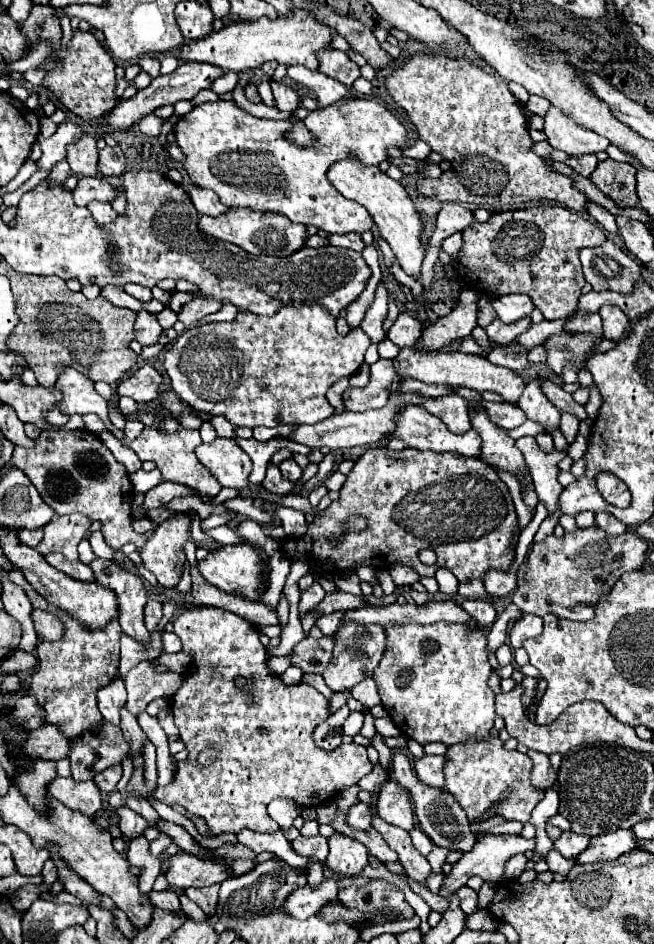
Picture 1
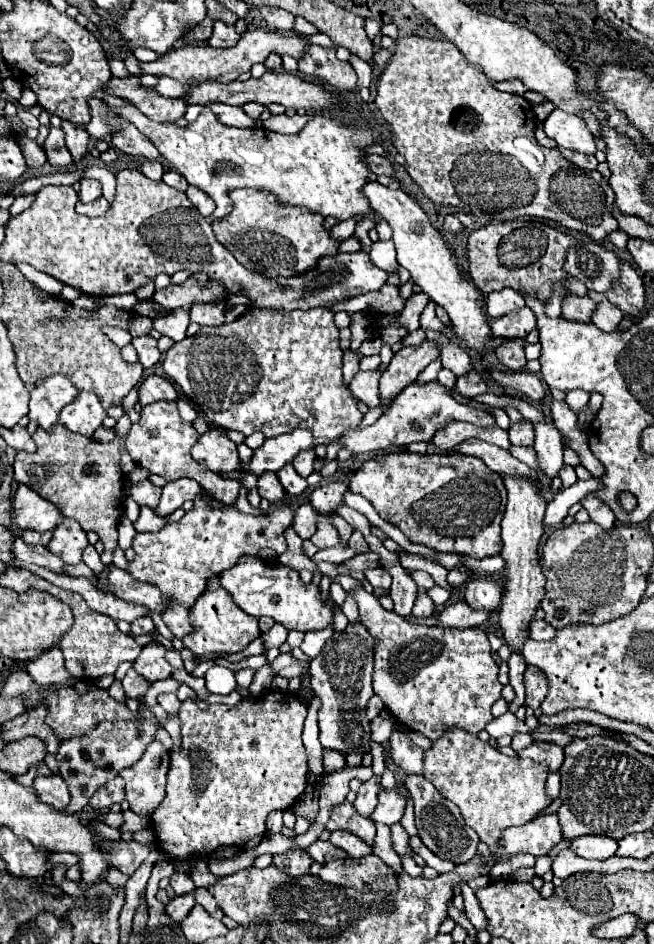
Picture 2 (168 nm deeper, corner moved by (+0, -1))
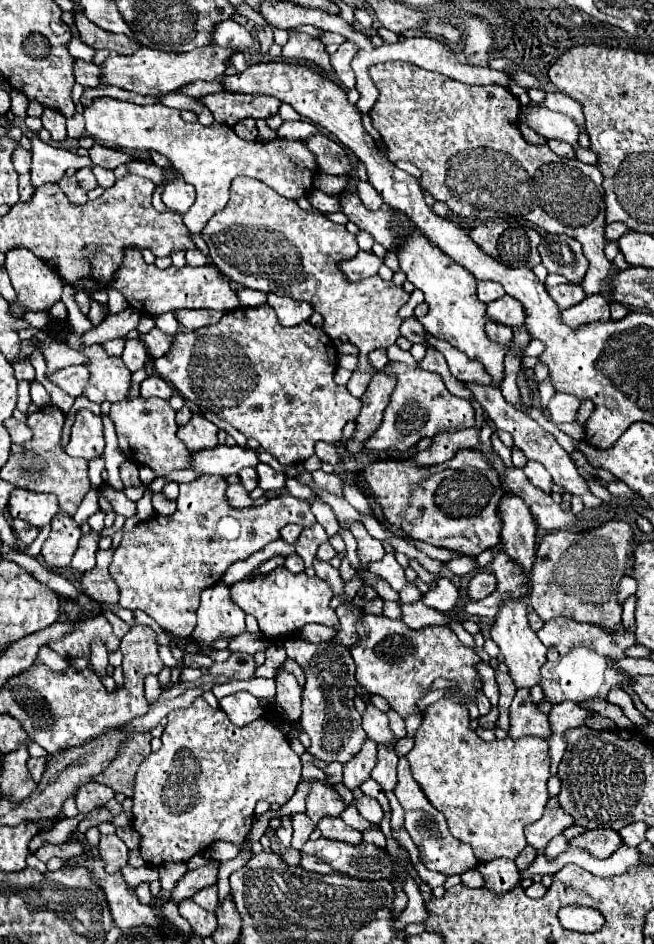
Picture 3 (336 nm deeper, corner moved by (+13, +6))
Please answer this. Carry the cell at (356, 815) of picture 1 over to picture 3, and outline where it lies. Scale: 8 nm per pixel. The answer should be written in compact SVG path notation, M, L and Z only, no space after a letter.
M366 739L362 743L362 749L344 765L344 785L348 789L360 787L360 783L370 777L374 765L376 765L376 743Z

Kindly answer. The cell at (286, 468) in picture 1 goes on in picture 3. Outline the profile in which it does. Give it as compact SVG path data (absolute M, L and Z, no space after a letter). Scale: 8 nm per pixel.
M264 463L256 465L256 473L258 473L258 487L264 491L278 491L286 483L286 475L276 473L270 465Z

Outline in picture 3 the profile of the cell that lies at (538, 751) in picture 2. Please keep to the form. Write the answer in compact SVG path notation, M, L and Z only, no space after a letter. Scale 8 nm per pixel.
M530 689L516 691L516 697L510 705L510 731L508 731L508 735L512 739L520 739L520 737L548 739L548 735L550 735L548 717L530 699Z

